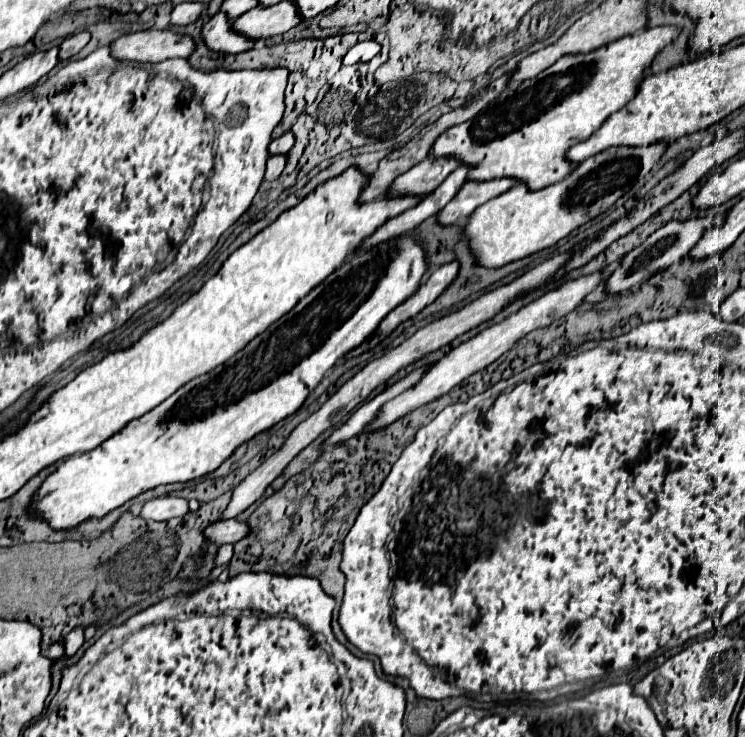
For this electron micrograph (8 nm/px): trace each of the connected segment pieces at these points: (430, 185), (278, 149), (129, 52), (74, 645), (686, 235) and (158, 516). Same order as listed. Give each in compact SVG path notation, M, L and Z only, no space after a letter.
M430 156L424 162L420 162L418 166L410 168L406 174L398 176L392 186L388 188L388 192L404 192L404 194L430 194L454 168L460 166L458 158L452 156Z
M286 132L280 138L272 140L270 144L270 154L288 154L288 150L294 146L294 134Z
M142 30L124 34L110 44L114 60L120 62L164 62L168 58L186 58L194 50L190 36L176 34L172 30Z
M74 628L66 636L66 656L72 656L84 644L84 628Z
M708 214L708 216L688 218L688 220L684 220L684 222L668 222L668 224L664 224L664 226L658 228L652 236L648 236L648 240L646 240L644 244L640 244L638 248L630 250L630 252L626 254L626 258L624 258L626 262L608 278L606 290L608 290L610 294L618 294L618 292L622 292L622 290L626 290L626 288L638 286L640 282L652 278L654 274L666 270L668 266L680 262L680 260L690 252L690 248L692 248L692 246L686 246L686 242L688 242L688 244L696 244L698 238L704 236L704 232L706 232L708 228L712 228L712 226L716 226L716 224L724 224L724 220L726 220L726 214Z
M162 496L146 502L142 506L142 516L146 520L170 520L176 516L184 516L188 512L188 500Z

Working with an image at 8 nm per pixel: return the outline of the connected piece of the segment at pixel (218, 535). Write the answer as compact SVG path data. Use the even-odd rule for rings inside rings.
M216 520L204 528L204 538L216 544L234 544L248 534L248 526L238 520Z

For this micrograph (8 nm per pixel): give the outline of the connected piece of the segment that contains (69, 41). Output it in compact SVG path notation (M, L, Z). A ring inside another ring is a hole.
M78 32L68 36L62 44L60 44L60 62L70 60L74 54L78 54L86 44L90 42L90 34L88 32Z

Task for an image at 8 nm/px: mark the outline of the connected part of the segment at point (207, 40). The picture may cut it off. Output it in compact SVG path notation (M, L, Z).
M222 12L212 16L204 26L202 26L202 38L204 44L214 50L214 52L226 52L226 54L236 54L252 48L252 40L248 40L242 34L236 34L230 28L230 22Z

